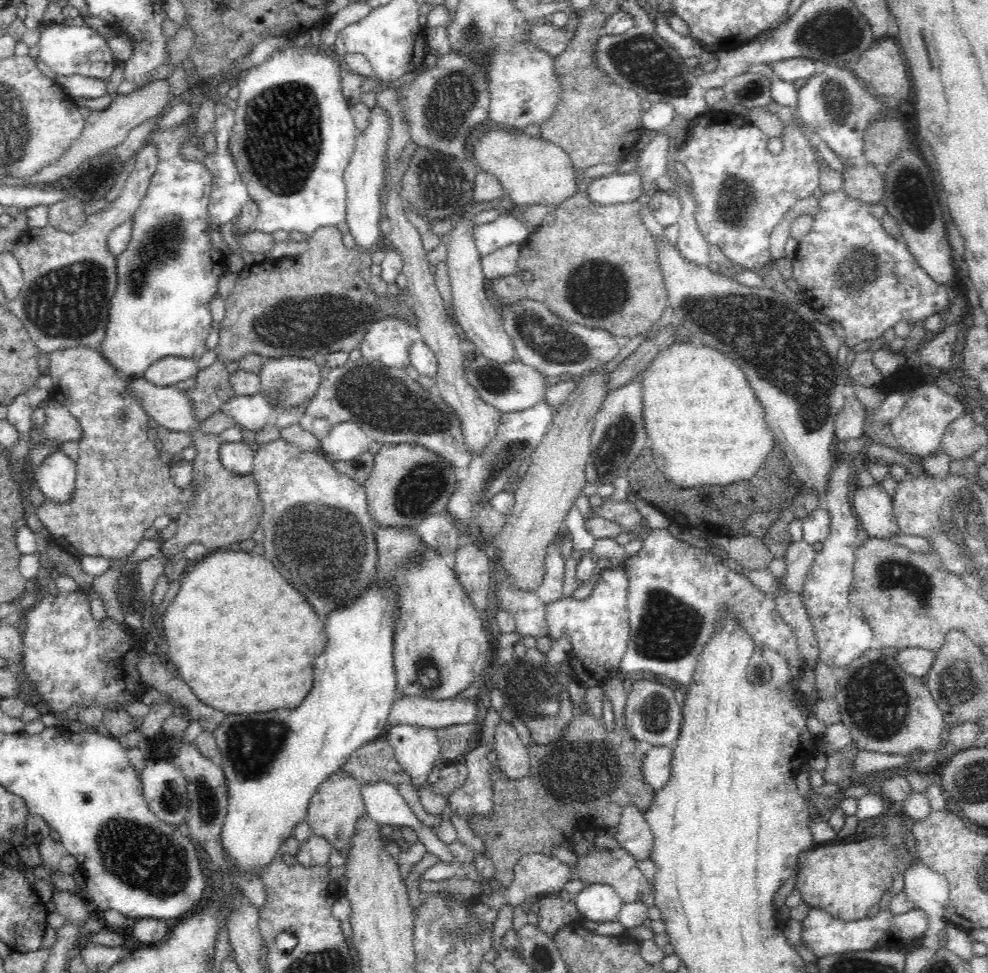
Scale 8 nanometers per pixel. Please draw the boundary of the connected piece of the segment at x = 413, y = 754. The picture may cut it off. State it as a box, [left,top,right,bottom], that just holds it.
[385,725,440,788]

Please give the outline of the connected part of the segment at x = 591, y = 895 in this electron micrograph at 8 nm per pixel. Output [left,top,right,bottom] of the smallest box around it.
[575,884,623,922]

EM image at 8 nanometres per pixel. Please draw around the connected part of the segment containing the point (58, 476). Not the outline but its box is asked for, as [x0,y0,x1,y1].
[31,451,75,502]

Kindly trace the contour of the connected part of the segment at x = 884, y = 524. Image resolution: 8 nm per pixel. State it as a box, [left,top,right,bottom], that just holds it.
[852,483,901,539]

